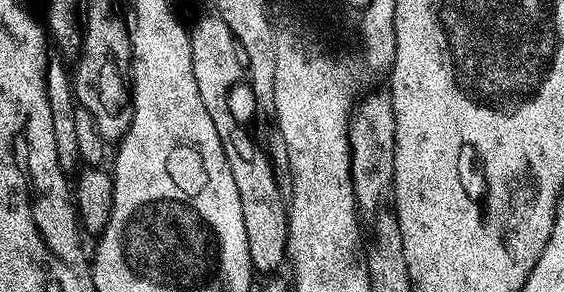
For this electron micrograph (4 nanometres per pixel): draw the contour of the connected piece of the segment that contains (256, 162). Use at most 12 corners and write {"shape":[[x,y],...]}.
{"shape":[[218,19],[190,26],[197,95],[220,136],[256,274],[287,257],[287,211],[266,148],[233,119],[245,77]]}

